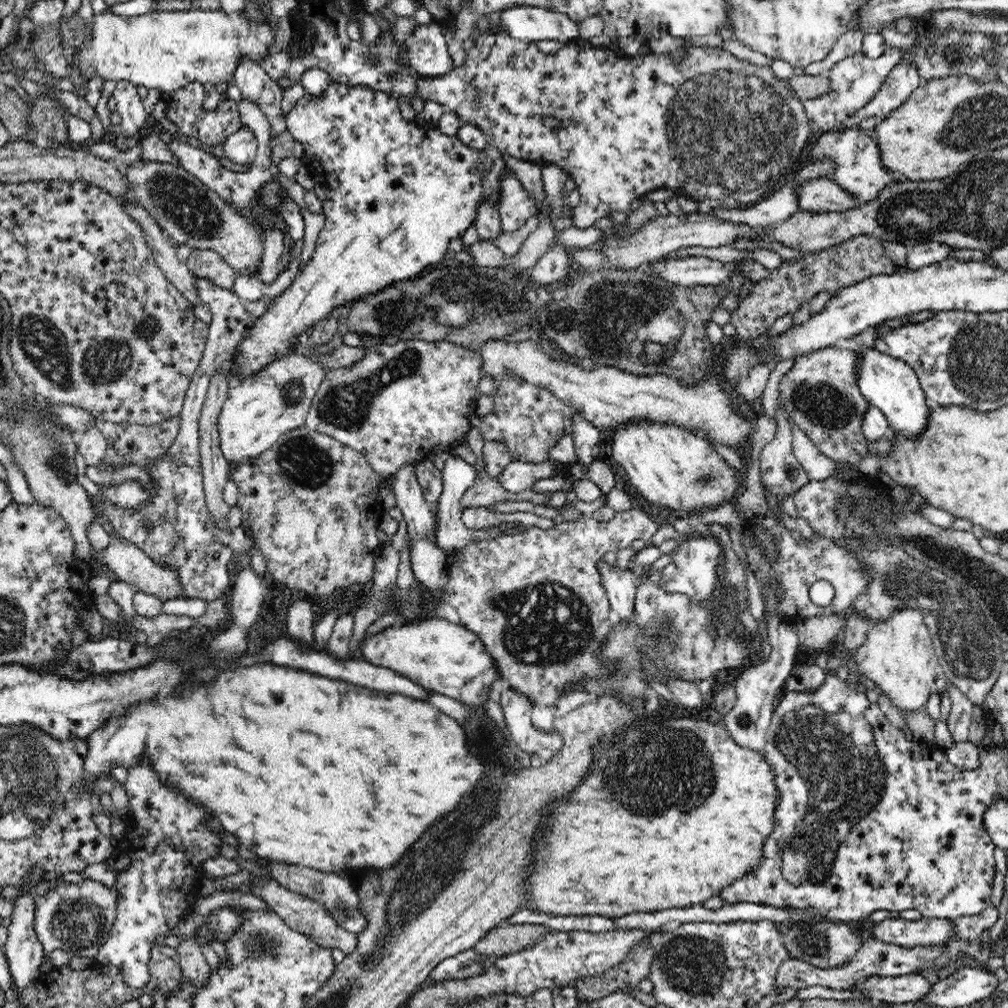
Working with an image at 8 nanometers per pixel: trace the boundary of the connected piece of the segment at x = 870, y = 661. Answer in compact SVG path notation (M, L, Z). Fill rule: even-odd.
M902 609L886 622L873 623L862 646L851 655L860 676L865 676L880 686L892 704L900 708L900 712L925 708L929 696L935 692L939 662L930 631L918 609Z

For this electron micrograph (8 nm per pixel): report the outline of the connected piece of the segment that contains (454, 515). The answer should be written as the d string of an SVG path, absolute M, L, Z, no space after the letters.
M450 457L445 461L444 468L442 468L442 492L438 497L436 502L436 516L435 522L437 522L436 529L436 541L435 545L442 551L446 552L448 555L453 555L455 552L464 548L468 543L473 543L474 541L484 541L488 539L493 539L499 534L503 534L504 531L511 527L520 527L521 525L517 522L515 523L501 523L497 526L485 527L479 530L468 529L464 523L462 523L461 512L460 512L460 500L468 487L476 481L478 474L478 466L472 466L468 462L464 461L459 457Z

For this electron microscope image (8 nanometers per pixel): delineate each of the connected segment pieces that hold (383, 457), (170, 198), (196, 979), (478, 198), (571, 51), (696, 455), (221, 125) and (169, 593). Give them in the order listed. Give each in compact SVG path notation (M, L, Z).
M399 340L396 344L388 346L388 344L380 341L375 347L366 350L364 360L360 360L356 365L344 368L327 369L325 378L318 387L317 394L313 398L309 413L307 414L305 425L310 430L330 435L338 442L353 448L363 454L369 461L369 465L377 472L380 478L391 478L395 472L403 466L404 463L422 461L428 456L428 452L432 452L436 446L426 446L428 440L434 440L430 444L450 445L465 440L466 432L471 428L470 417L473 415L475 401L478 399L478 382L481 378L481 370L484 368L484 358L476 352L476 349L469 349L466 344L456 344L449 341L424 342L422 340Z
M134 162L124 178L137 203L176 243L188 245L192 249L217 252L237 274L242 273L244 268L256 268L260 264L263 237L246 217L236 213L214 190L200 182L185 167L158 162Z
M185 936L176 949L182 978L188 979L198 987L205 985L211 969L204 959L202 950L198 944L195 944L195 937Z
M332 82L320 95L305 92L285 116L287 130L294 140L304 145L302 162L310 164L310 168L326 180L326 198L322 200L326 224L318 234L310 260L292 286L268 301L268 310L251 323L252 328L235 348L242 376L254 378L264 372L268 364L289 356L298 346L298 338L314 322L332 312L332 308L354 305L395 282L422 275L423 271L442 262L449 242L464 236L464 232L477 221L485 203L492 207L501 204L502 180L512 174L501 156L492 158L484 151L476 152L461 143L456 135L448 135L440 129L426 132L424 138L424 130L408 124L400 116L396 100L396 97L370 86Z
M499 33L480 35L473 47L467 52L464 63L454 67L448 74L440 77L418 76L418 92L424 101L434 100L446 110L454 112L460 119L474 124L484 135L488 144L498 148L514 158L533 160L543 164L561 166L576 183L580 193L580 204L573 208L573 222L578 229L589 229L603 216L610 216L614 211L625 212L629 210L633 200L644 199L650 191L656 189L672 189L678 195L690 198L696 202L702 200L719 200L720 202L740 202L740 204L758 204L764 200L768 190L772 190L772 176L786 176L792 172L800 158L802 150L810 142L810 120L803 101L798 97L789 79L780 79L766 66L744 64L742 60L734 57L721 47L704 47L692 45L687 48L683 59L676 64L676 59L670 55L654 55L646 50L637 55L619 54L605 41L594 42L576 38L573 42L564 43L564 46L555 54L545 54L536 42L512 38L510 35Z
M649 422L618 426L614 428L612 434L612 458L624 468L628 482L655 506L662 504L672 510L694 510L704 506L718 506L724 500L728 502L728 498L734 498L736 490L740 490L738 474L710 447L706 439L698 438L697 435L687 433L677 426L661 426L661 424L649 424Z
M200 82L188 84L182 89L165 95L164 98L166 117L178 127L178 134L194 137L202 145L208 144L214 147L216 144L222 144L230 134L234 134L243 126L237 111L237 102L232 99L226 99L224 104L219 103L215 110L204 110L202 104L207 94L204 85Z
M109 534L109 544L99 553L91 551L92 558L111 569L119 580L127 582L136 591L152 594L162 602L176 598L186 598L184 587L181 586L180 575L174 567L162 567L154 562L141 548L134 543L122 540L121 535Z

